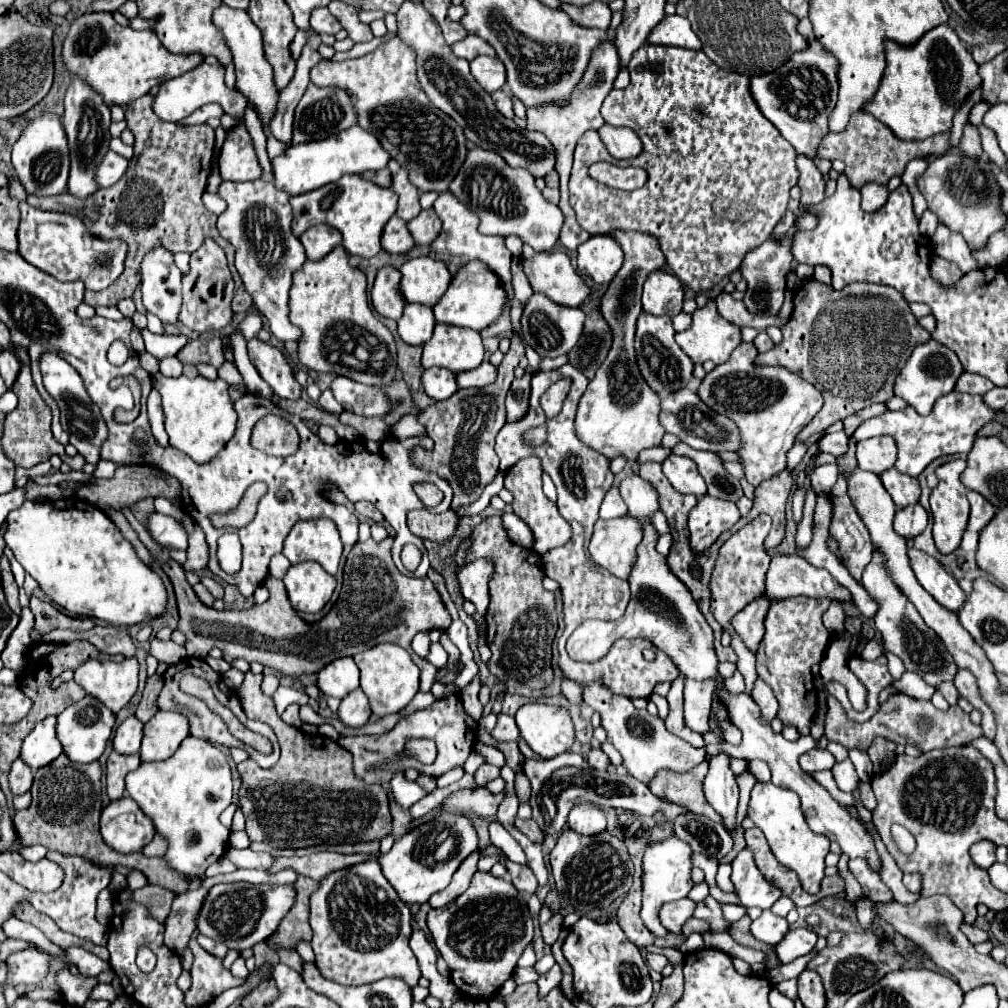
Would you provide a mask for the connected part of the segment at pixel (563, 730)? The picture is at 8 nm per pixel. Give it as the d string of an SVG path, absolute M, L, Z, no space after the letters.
M529 702L515 714L521 738L541 758L555 758L571 748L575 740L573 722L565 708Z

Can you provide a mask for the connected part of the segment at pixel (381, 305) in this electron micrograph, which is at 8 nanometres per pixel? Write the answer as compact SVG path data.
M385 266L377 272L375 284L371 288L373 308L385 318L399 320L407 304L399 292L399 280L401 280L401 272L393 266Z

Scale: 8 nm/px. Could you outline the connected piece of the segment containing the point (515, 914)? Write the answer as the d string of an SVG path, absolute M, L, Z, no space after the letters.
M475 872L469 888L455 902L431 910L427 914L427 926L451 970L453 984L471 1000L493 996L513 976L523 948L533 938L533 918L527 904L523 908L511 882L495 878L489 872Z

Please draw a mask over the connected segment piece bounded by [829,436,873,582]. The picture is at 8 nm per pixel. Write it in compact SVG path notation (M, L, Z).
M853 436L849 438L849 446L847 452L843 456L837 458L837 468L839 468L839 476L835 486L831 488L831 502L833 502L833 518L831 518L831 528L829 528L829 536L837 542L839 546L839 554L843 558L843 564L847 566L847 570L851 572L851 576L859 582L861 580L861 572L863 568L869 564L871 560L871 552L873 552L873 544L871 544L871 536L867 532L867 526L863 524L863 518L859 516L859 512L855 510L855 504L847 492L847 474L853 472L857 466L855 462L855 440Z

